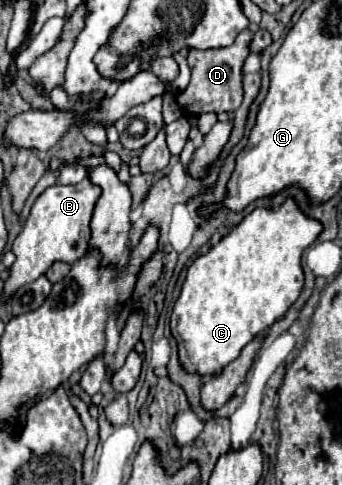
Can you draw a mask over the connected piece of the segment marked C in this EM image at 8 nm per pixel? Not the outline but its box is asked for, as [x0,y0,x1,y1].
[169,198,321,376]

